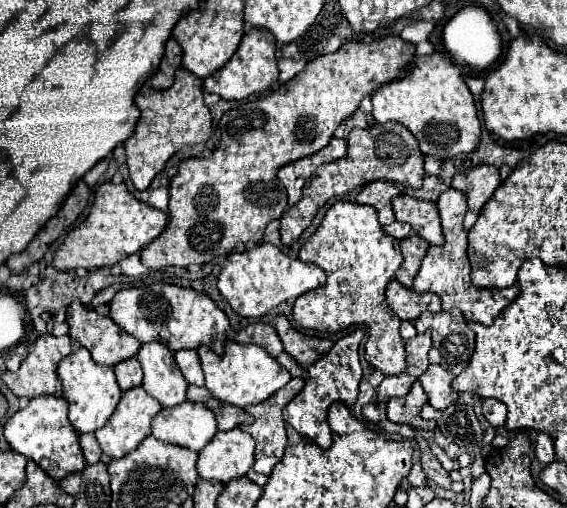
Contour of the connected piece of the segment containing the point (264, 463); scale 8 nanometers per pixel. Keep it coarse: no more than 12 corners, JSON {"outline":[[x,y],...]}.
{"outline":[[291,378],[273,398],[245,408],[253,470],[269,476],[287,444],[281,410],[305,386]]}

